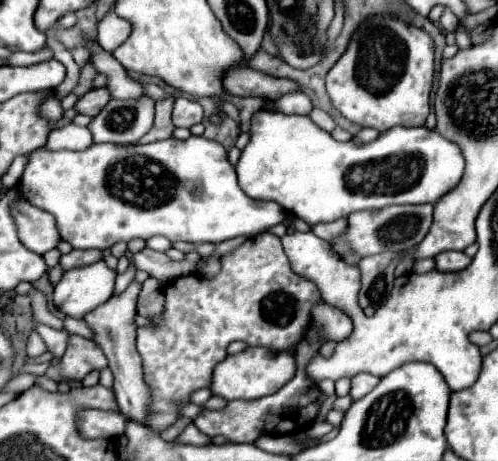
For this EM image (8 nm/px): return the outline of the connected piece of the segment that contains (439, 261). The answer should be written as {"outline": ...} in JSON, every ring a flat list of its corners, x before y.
{"outline":[[439,252,439,256,433,258,435,260,435,268,439,272,457,272,467,268,467,264,471,264,471,258,465,256,463,252]]}

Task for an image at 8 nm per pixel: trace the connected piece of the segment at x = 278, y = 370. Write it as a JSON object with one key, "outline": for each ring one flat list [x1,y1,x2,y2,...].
{"outline":[[247,348,235,356,227,356,213,370,211,392,213,396,221,396,227,402,231,400,257,400,269,394,275,394,283,384,287,384,295,374,295,358,293,352,275,354,267,348]]}

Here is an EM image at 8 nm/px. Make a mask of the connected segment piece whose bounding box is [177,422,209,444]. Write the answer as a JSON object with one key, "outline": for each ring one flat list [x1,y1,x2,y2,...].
{"outline":[[191,422,185,430,183,430,183,434,177,438,177,442,187,442,187,444,209,444,209,438,205,436,205,434,201,434,199,430,197,430,197,426,195,426,194,422]]}

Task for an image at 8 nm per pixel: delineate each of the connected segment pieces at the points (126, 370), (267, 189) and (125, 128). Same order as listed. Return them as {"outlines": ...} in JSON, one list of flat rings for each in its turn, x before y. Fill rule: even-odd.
{"outlines":[[[131,282,129,288,119,294,119,296,111,296,105,304,101,304,99,308,87,312,85,322,89,324,89,328,95,332,95,342,103,348,107,360,109,360,109,368,115,376,115,384,113,384,113,392,117,396,121,414,127,420,135,420,139,424,143,424,143,416,147,416,147,400,151,400,151,392,147,392,147,384,143,384,143,366,141,366,141,356,135,348,135,332,137,326,133,322,137,310,137,294,141,290,139,282]],[[259,110,251,120,251,138,235,166,239,186,249,198,271,200,309,226,347,218,357,210,377,210,393,204,435,204,463,176,465,160,459,146,427,126,395,126,377,140,355,146,337,142,309,116]],[[111,100,89,124,93,142,133,144,153,124,153,100]]]}

